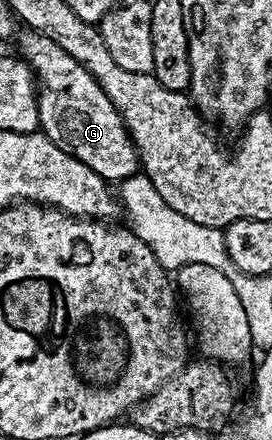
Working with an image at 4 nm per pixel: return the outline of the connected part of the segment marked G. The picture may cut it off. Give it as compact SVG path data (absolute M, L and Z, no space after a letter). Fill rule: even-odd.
M23 29L17 35L17 42L17 53L34 71L41 133L46 134L56 148L64 148L68 156L76 156L80 164L88 164L88 168L108 184L122 183L139 173L138 154L120 112L116 112L112 100L104 96L104 88L96 84L88 68L84 68L84 64L76 64L60 44L48 40L48 36L40 36L40 32L35 30Z

